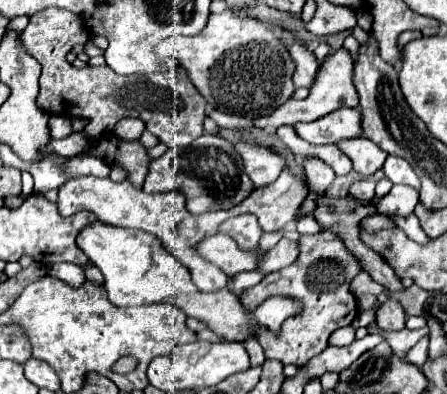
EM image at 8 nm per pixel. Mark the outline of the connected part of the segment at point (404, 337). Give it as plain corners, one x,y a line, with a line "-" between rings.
374,320
368,324
368,332
380,334
380,336
390,344
390,348
394,350
394,354
404,360
406,354
408,354
408,350
410,350
422,336
428,334
428,328
420,328
420,330
408,330
408,328
404,328
402,332
384,332
384,330
378,328
378,324
376,324
376,320

